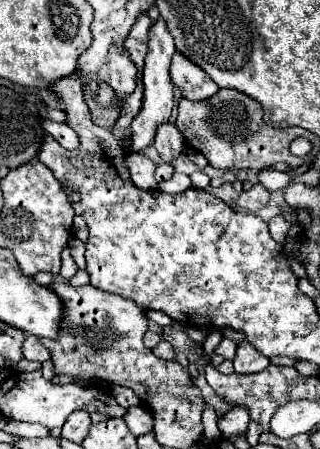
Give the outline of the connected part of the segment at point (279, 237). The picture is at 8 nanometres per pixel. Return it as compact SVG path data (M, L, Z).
M276 215L276 217L268 223L268 227L270 227L270 233L272 233L274 241L278 241L278 243L282 245L284 239L286 239L286 235L288 235L288 229L292 227L292 221L288 221L286 215Z

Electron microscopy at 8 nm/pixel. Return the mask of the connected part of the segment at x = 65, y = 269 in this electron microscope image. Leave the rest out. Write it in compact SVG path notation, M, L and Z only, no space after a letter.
M64 249L64 251L62 251L62 269L60 269L60 277L62 277L64 281L70 281L76 271L78 271L78 267L74 265L74 259L70 257L70 251Z

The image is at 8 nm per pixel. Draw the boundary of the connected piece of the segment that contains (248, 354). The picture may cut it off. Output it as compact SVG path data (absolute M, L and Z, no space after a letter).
M242 341L242 345L238 345L236 357L234 357L236 373L258 373L258 371L266 369L268 365L270 365L270 359L264 357L262 353L258 353L254 349L254 345L250 345L248 341Z

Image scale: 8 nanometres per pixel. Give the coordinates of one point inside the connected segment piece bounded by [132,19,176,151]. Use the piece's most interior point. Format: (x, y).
(158, 99)

